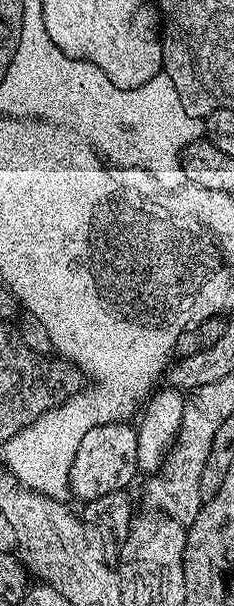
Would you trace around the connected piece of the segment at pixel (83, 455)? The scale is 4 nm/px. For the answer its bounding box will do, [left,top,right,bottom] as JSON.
[68,422,137,503]

